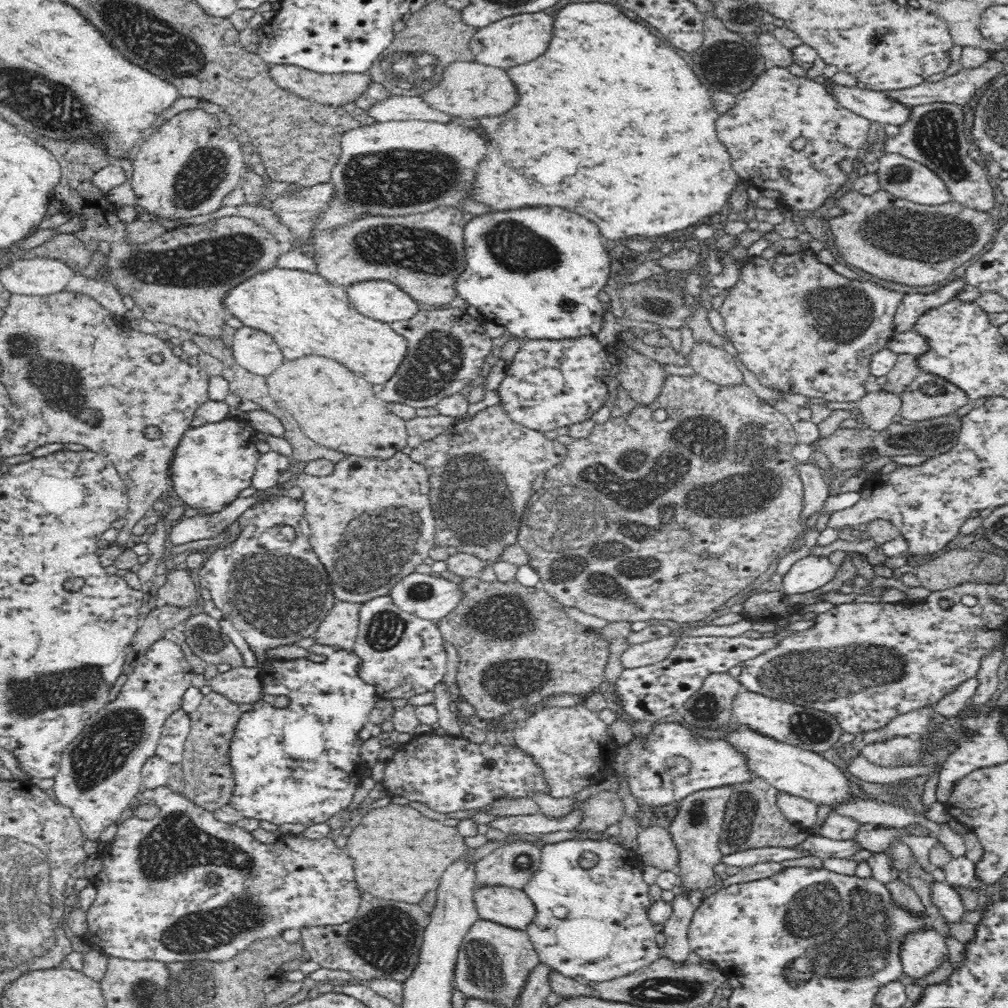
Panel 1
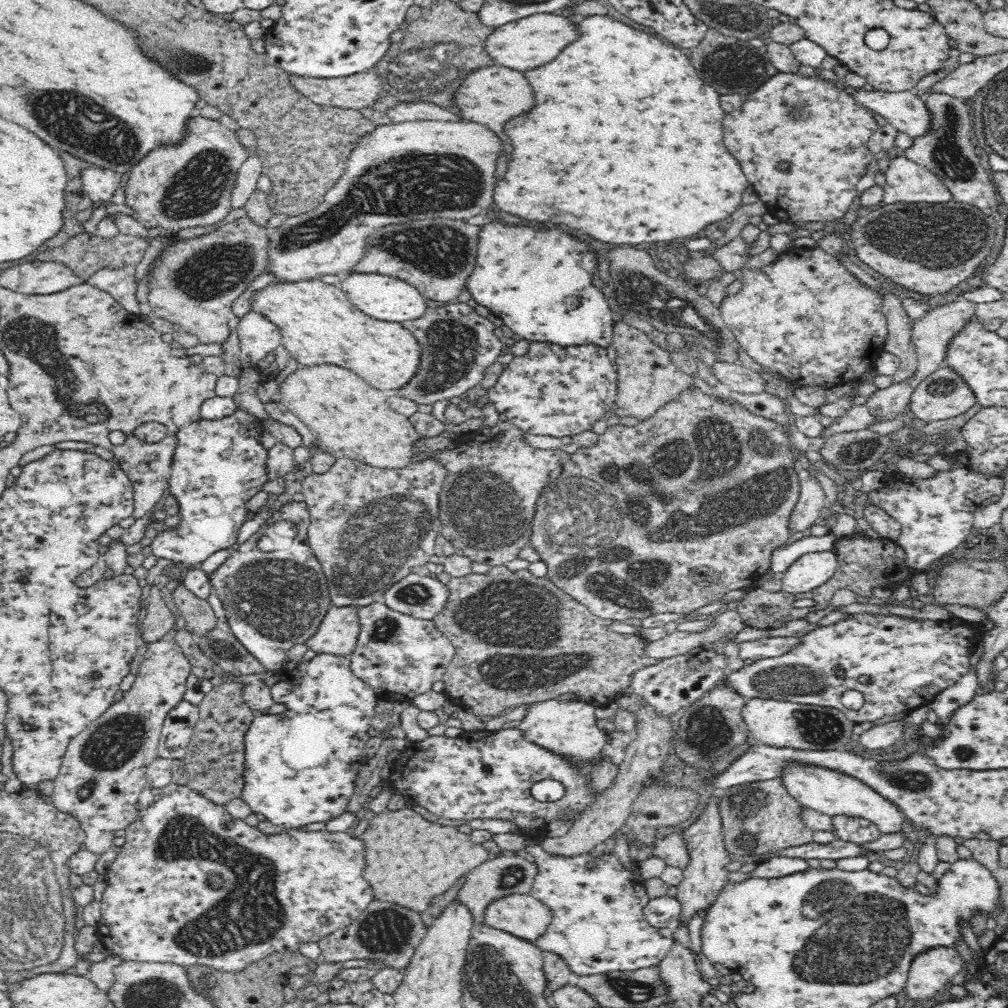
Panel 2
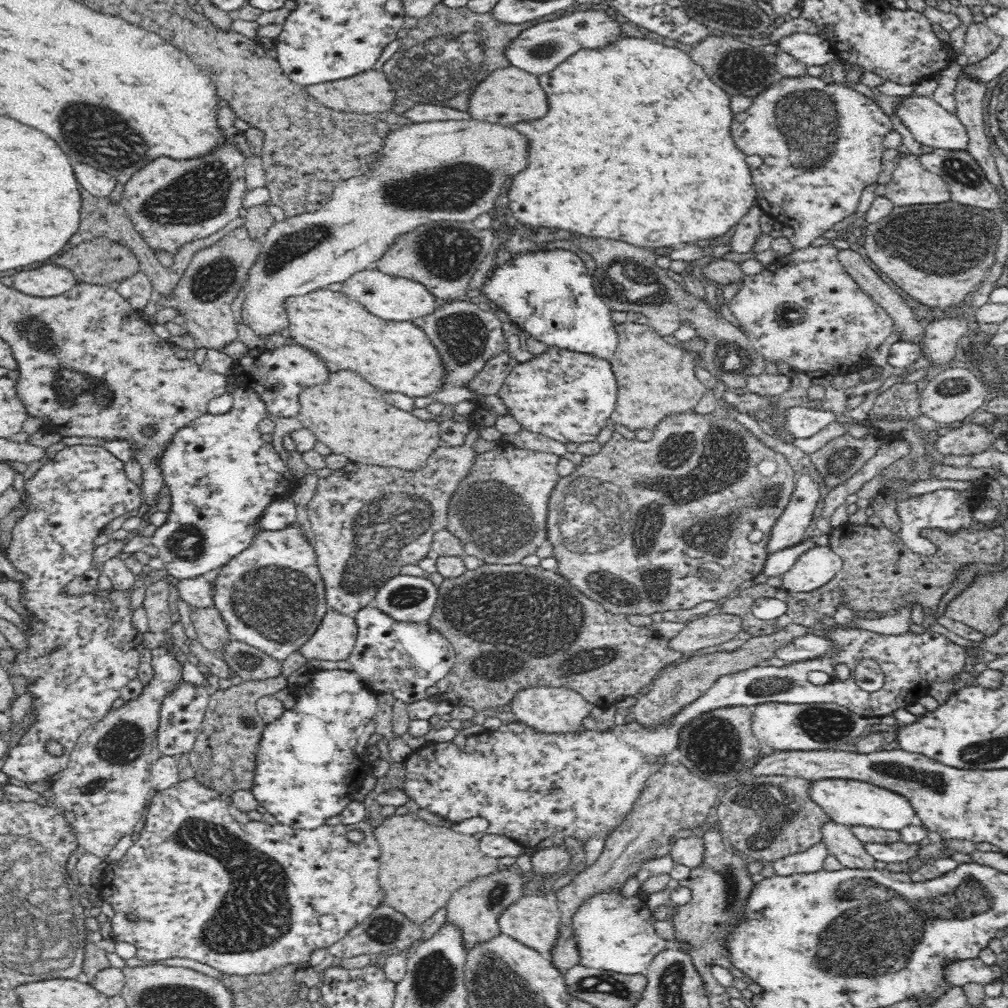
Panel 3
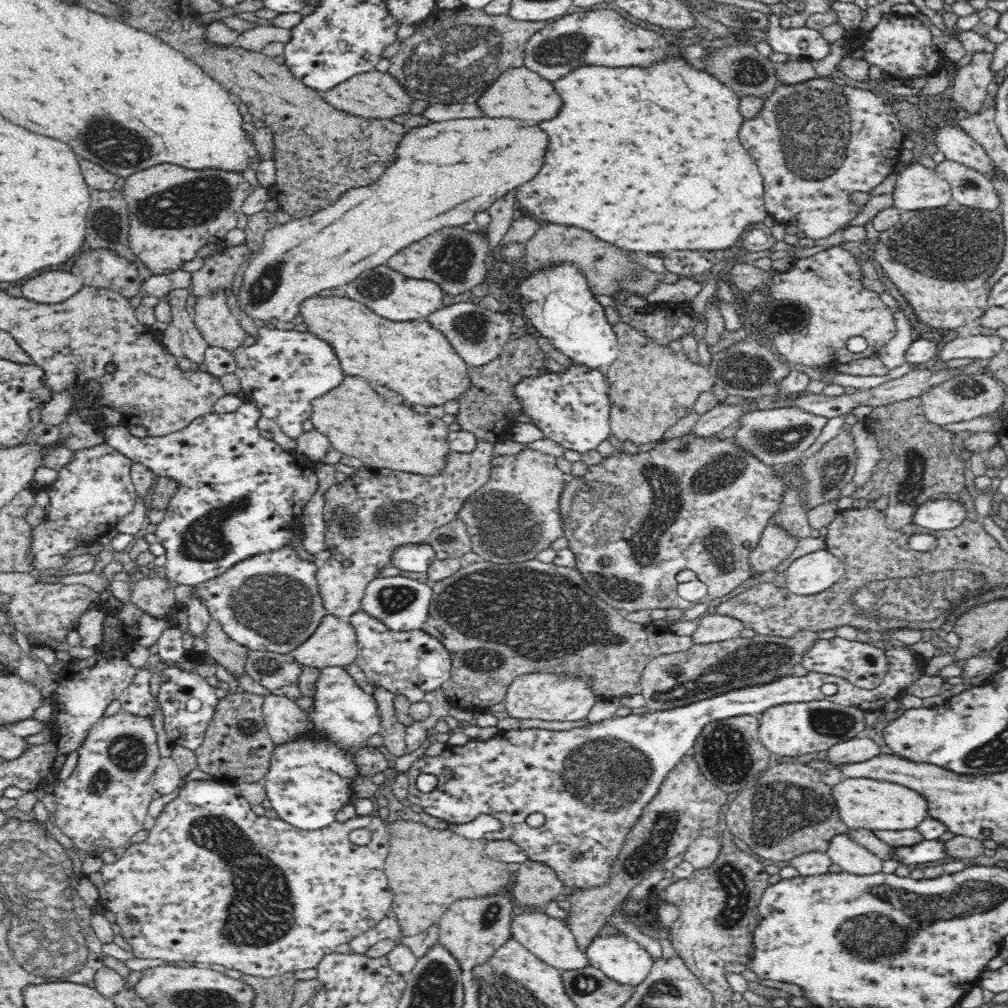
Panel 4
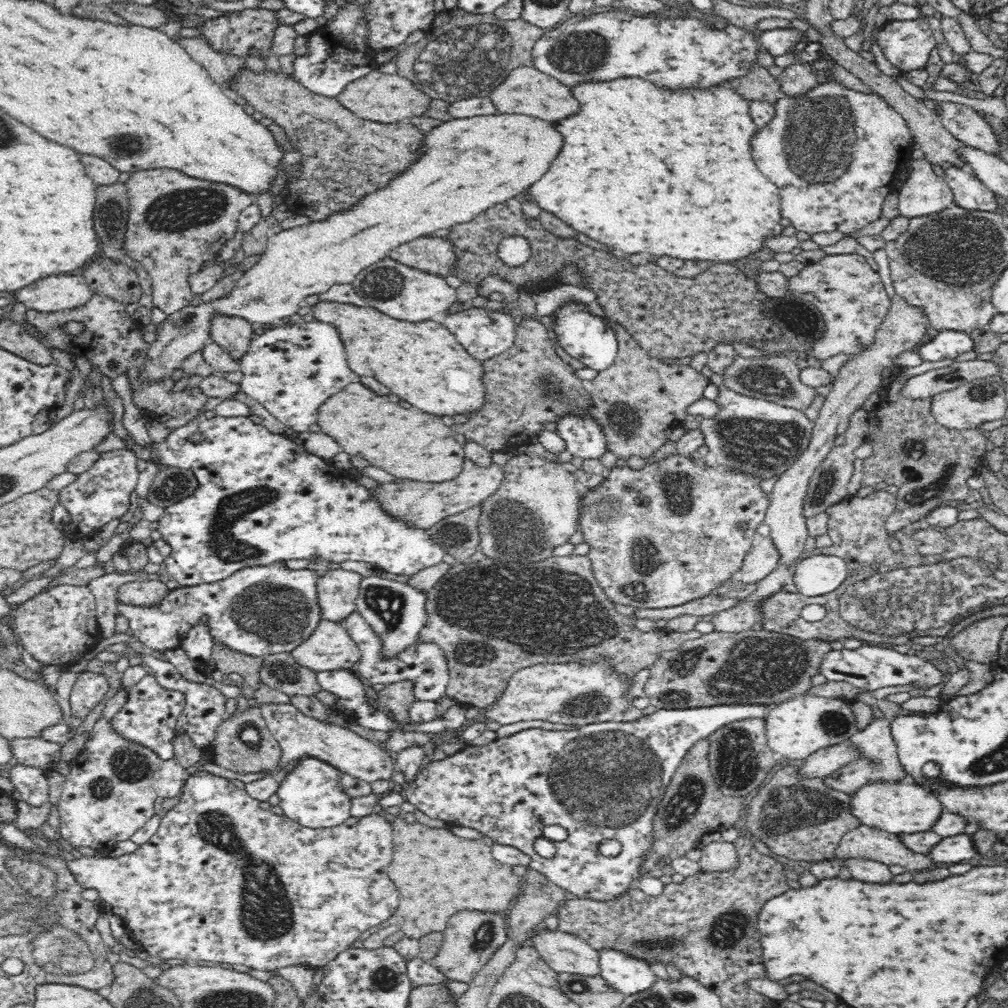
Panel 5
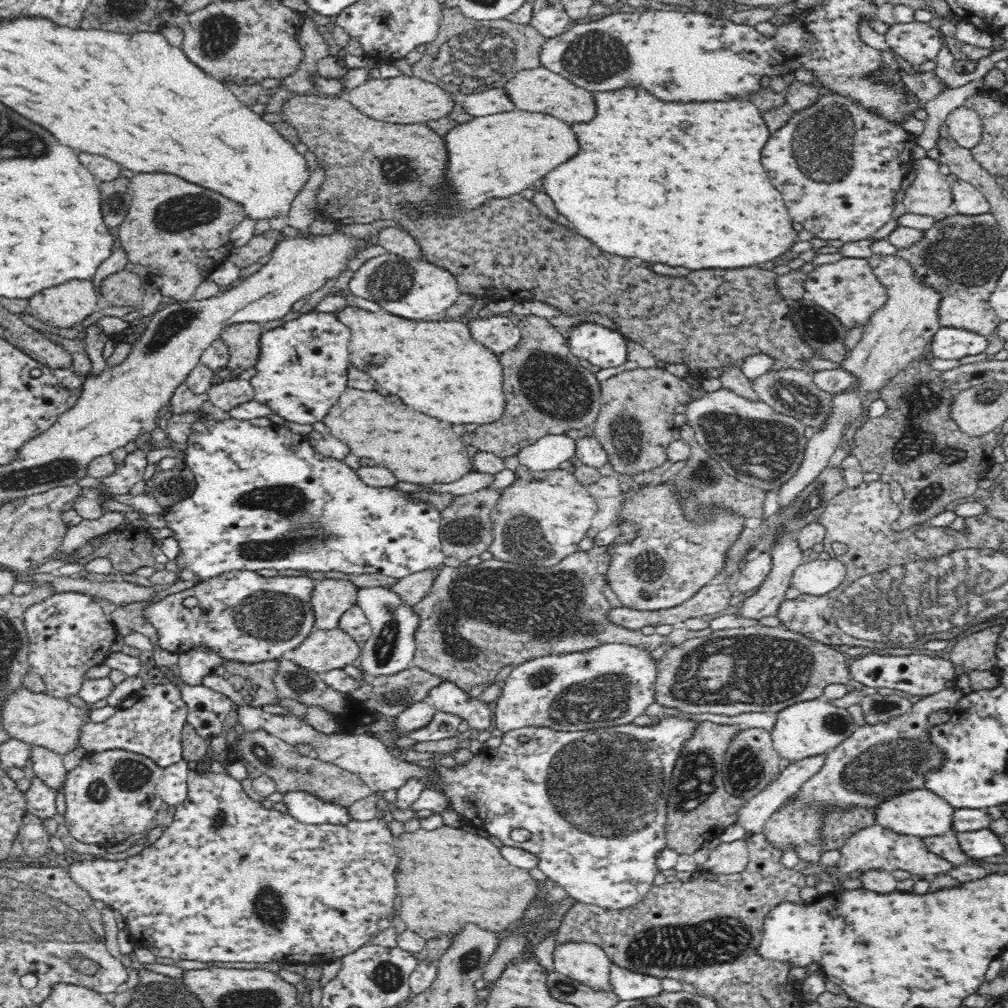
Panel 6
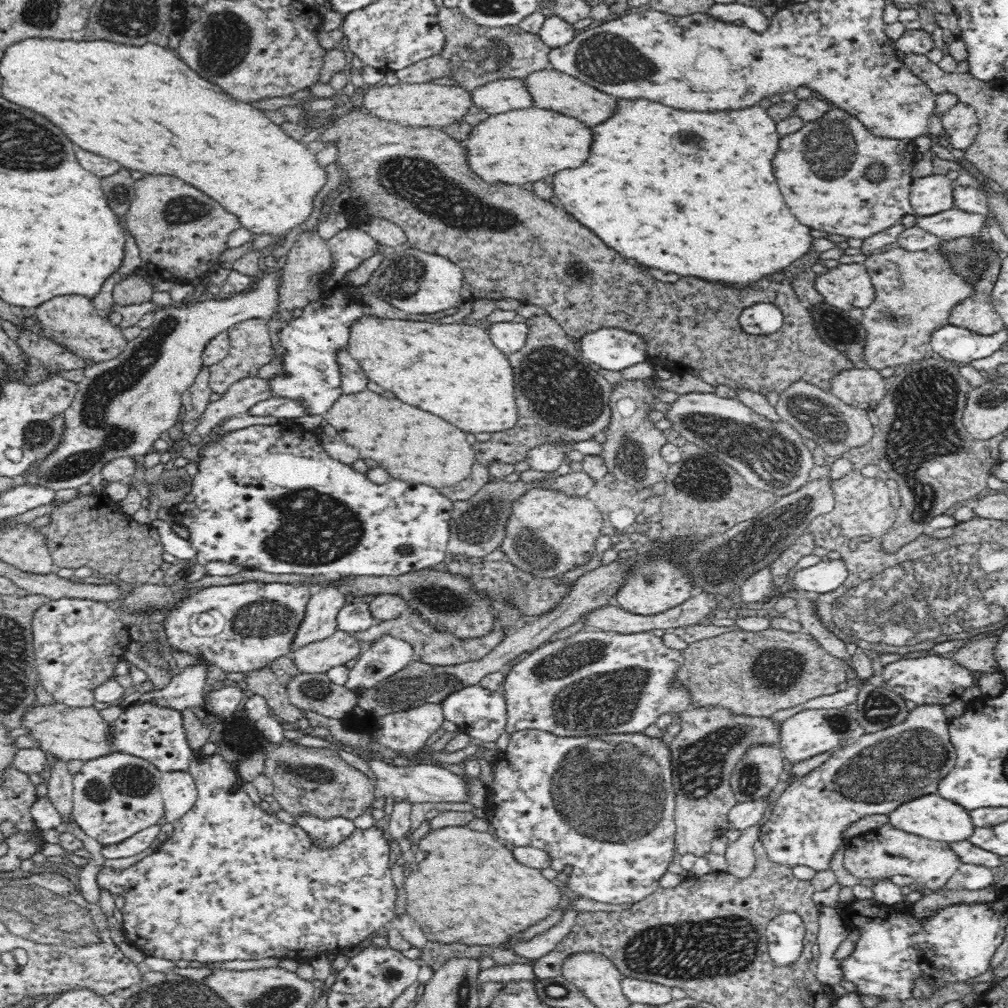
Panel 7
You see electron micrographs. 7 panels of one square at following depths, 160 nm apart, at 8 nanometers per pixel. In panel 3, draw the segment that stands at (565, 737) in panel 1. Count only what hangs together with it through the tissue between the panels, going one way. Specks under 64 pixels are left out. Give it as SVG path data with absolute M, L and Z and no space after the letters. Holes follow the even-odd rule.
M530 686L516 692L511 700L509 709L515 714L516 720L538 732L552 734L566 734L566 732L582 732L585 730L583 722L595 707L580 693L568 687Z

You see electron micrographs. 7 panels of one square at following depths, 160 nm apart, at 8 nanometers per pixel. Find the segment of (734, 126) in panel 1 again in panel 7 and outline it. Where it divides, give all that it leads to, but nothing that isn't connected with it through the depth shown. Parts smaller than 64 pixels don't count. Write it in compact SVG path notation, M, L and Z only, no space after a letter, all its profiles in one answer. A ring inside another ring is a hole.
M832 107L819 119L805 122L804 126L780 138L780 150L774 158L774 176L780 184L780 192L786 198L792 214L814 230L824 230L828 234L838 234L846 238L870 238L900 221L906 214L913 214L909 201L910 187L913 181L914 156L917 153L912 139L887 139L872 135L860 120L845 110ZM870 164L883 164L883 179L872 181L866 177Z

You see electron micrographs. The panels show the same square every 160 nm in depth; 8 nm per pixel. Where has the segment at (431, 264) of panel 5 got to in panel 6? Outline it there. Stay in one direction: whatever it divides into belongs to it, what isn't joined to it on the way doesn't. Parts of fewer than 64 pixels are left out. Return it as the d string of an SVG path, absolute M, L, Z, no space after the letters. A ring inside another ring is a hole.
M385 227L375 232L376 240L388 253L410 260L425 260L422 249L410 233L396 227Z

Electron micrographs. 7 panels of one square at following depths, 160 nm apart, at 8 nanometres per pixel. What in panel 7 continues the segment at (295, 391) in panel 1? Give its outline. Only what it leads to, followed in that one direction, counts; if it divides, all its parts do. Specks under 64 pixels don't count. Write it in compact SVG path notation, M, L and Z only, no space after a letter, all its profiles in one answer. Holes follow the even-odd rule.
M366 389L356 394L339 396L332 409L323 417L326 424L334 426L338 436L342 437L344 442L350 446L356 446L360 450L362 458L370 458L370 460L378 462L396 480L428 484L438 489L461 483L470 476L472 464L476 460L471 444L466 441L466 433L460 432L460 428L454 428L446 420L442 420L438 416L428 416L428 414L430 412L408 406L400 400L384 398L384 396L374 394L373 391Z

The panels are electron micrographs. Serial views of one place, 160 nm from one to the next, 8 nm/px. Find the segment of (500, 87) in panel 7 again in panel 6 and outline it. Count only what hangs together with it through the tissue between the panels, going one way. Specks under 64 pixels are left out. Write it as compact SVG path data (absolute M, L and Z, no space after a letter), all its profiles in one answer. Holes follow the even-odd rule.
M487 88L484 92L470 94L461 104L470 116L488 116L514 110L513 102L503 88Z

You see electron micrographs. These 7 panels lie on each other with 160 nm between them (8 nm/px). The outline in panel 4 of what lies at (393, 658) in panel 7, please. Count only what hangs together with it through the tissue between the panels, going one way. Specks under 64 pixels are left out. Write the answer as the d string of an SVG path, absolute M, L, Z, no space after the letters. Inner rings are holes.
M396 575L375 577L368 583L362 598L361 610L378 615L378 620L394 632L418 630L426 622L432 598L431 584Z

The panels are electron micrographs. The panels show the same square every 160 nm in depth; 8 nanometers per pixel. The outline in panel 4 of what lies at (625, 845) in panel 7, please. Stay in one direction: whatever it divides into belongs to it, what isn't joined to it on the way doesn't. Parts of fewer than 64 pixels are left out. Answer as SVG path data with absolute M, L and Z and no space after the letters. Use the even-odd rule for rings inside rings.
M910 645L891 646L883 651L888 670L884 680L872 690L860 689L844 678L808 671L805 676L781 676L767 683L737 688L678 708L649 711L641 715L631 713L624 717L613 716L571 730L510 729L500 731L485 741L471 739L463 746L449 745L440 756L423 755L413 762L406 772L410 783L407 799L410 803L421 806L424 813L449 824L466 824L480 815L492 816L500 823L501 830L488 832L485 835L488 841L509 840L522 847L528 859L544 863L554 870L567 891L600 888L611 877L613 860L619 855L623 840L640 820L643 808L658 794L672 768L692 752L702 728L712 721L735 716L759 717L772 706L780 704L812 702L824 698L845 707L856 707L868 712L881 711L891 700L905 694L906 689L921 677L920 672L926 666ZM828 682L838 687L834 695L825 696L820 691ZM446 768L452 772L448 778L444 775ZM421 774L432 774L438 779L438 786L428 794L420 792L416 787L415 779ZM534 813L544 815L544 826L532 828L526 824L526 818ZM574 852L579 852L581 857L576 859L572 855Z

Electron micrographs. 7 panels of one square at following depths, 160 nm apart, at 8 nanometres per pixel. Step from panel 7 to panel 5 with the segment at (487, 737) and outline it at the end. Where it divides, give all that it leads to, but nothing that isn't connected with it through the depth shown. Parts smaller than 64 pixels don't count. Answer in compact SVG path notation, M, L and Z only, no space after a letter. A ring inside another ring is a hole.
M352 611L352 614L349 614L341 623L361 650L360 661L353 667L353 671L370 688L411 680L414 696L418 700L437 702L445 696L445 690L449 683L449 668L448 659L446 659L440 646L434 643L424 643L419 638L391 659L390 657L379 657L380 652L382 652L380 649L382 641L358 611Z

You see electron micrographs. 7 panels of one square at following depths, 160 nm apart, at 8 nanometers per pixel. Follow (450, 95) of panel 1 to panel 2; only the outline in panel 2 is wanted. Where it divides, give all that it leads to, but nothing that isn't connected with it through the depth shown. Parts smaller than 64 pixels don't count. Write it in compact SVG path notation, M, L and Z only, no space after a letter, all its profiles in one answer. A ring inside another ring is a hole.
M496 64L488 65L472 72L470 76L466 76L464 82L460 84L460 90L456 90L453 100L464 118L484 124L502 140L504 151L507 158L510 159L512 144L510 144L508 136L504 134L504 122L510 120L512 116L530 112L530 108L534 106L534 92L532 92L532 86L528 84L528 80L520 72L510 68Z

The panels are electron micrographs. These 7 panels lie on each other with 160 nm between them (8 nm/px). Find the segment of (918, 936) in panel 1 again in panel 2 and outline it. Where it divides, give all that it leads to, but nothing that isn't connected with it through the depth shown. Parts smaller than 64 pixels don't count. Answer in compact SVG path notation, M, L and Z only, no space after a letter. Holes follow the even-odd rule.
M934 947L912 959L905 992L907 1000L928 1000L940 992L965 961L954 947Z

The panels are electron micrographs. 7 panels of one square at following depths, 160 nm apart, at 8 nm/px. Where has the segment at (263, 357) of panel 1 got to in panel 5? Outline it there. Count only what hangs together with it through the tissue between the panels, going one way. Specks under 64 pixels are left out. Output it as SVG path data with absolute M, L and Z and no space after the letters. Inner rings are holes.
M498 114L498 116L474 116L474 118L458 118L458 120L444 121L440 126L438 126L438 128L430 130L426 136L423 136L423 144L424 148L421 148L422 152L419 154L417 161L414 161L407 169L404 169L384 188L364 195L349 209L338 211L337 213L331 214L327 219L321 221L312 221L309 224L296 226L287 230L280 229L277 232L270 234L266 243L265 251L260 255L260 260L250 268L250 271L244 273L238 282L235 283L232 292L225 298L202 303L199 306L187 305L185 308L174 312L172 315L168 315L168 318L157 326L157 340L154 343L149 344L146 360L144 360L144 368L142 368L142 372L138 374L140 381L145 381L146 379L167 379L172 375L176 368L180 368L181 364L188 358L188 356L192 356L202 351L205 346L211 342L210 323L212 323L212 318L214 318L214 316L234 316L242 318L250 324L255 322L259 324L272 324L272 322L276 322L276 320L288 320L289 317L298 313L298 310L300 310L302 305L305 304L306 298L312 295L323 294L336 284L352 284L355 277L358 277L358 274L363 272L364 268L368 268L371 264L384 259L387 257L388 252L394 250L394 248L398 248L400 244L410 242L410 240L414 240L418 237L426 236L426 234L436 232L436 230L440 230L440 228L451 228L456 224L478 220L483 212L486 212L492 207L497 207L500 204L506 203L521 192L523 193L530 184L534 184L536 180L540 180L542 174L546 174L550 160L556 158L556 154L560 152L562 136L560 136L560 134L550 126L550 122L546 122L546 120L538 120L538 118L532 118L532 116L508 116L508 114Z

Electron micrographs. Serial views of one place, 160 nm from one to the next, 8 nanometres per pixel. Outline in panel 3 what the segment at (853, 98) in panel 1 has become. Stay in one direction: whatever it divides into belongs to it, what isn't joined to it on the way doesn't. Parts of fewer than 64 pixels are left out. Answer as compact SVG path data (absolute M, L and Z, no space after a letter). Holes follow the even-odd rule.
M908 95L897 105L895 113L900 119L901 124L912 132L914 138L920 144L932 146L934 149L948 149L951 151L967 150L969 136L965 126L955 114L942 108L930 96Z

